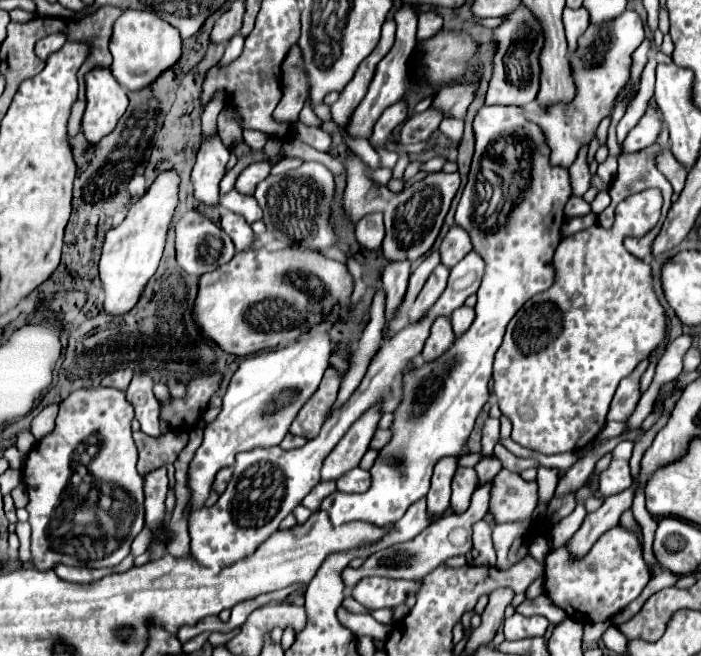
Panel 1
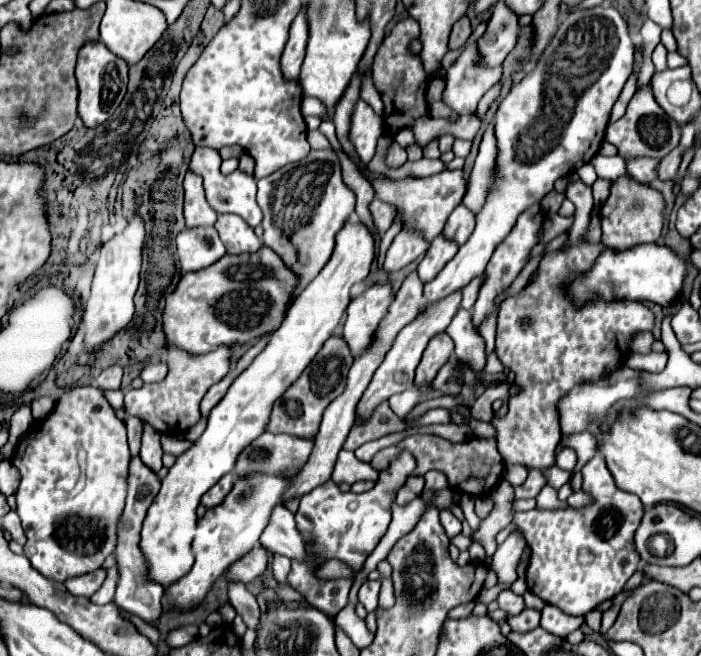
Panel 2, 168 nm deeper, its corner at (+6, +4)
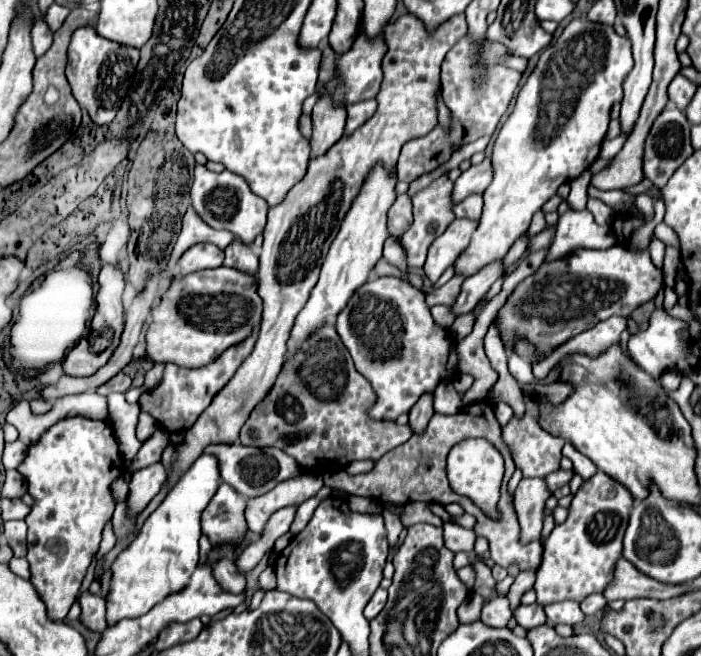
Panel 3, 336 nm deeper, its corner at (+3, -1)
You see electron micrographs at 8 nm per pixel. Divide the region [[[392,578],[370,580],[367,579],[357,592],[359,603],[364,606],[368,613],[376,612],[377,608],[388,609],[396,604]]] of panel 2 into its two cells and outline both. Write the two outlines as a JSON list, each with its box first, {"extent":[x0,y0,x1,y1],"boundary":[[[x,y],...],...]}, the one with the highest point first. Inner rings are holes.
[{"extent":[378,577,396,609],"boundary":[[[382,577],[380,579],[382,583],[381,589],[380,589],[380,594],[379,594],[379,600],[378,600],[378,608],[381,609],[388,609],[392,608],[393,605],[396,604],[396,596],[394,592],[394,584],[392,583],[392,578],[384,578]]]},{"extent":[357,579,380,613],"boundary":[[[367,579],[362,586],[360,586],[359,591],[357,592],[357,598],[359,603],[364,606],[368,613],[376,612],[378,608],[378,600],[380,594],[380,579],[370,580]]]}]

